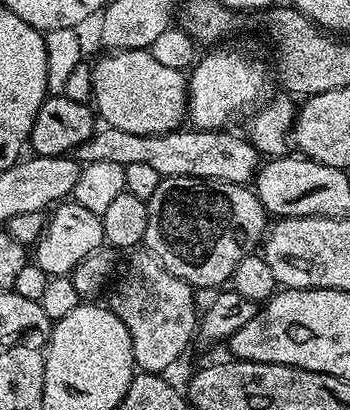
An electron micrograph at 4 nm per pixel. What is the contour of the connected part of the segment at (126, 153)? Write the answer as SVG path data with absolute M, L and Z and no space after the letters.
M101 127L93 132L92 137L74 153L81 165L96 162L116 162L129 164L142 162L158 170L160 177L197 176L200 180L221 180L231 184L247 185L255 177L257 168L262 163L261 153L257 152L251 140L243 135L235 136L232 130L206 130L192 128L147 136L146 134L130 134L117 128Z

